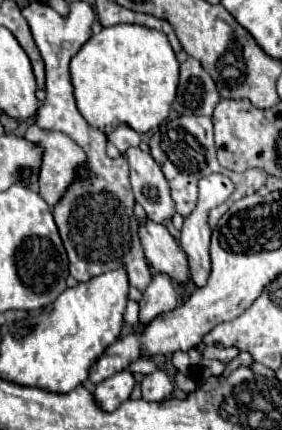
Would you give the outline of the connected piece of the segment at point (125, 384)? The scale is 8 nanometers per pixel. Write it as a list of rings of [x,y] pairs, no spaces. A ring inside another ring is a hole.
[[[124,370],[124,372],[118,372],[114,374],[112,378],[100,382],[96,388],[94,388],[94,398],[96,402],[102,406],[102,410],[106,412],[112,412],[116,410],[124,400],[130,398],[132,390],[134,390],[134,376],[132,372]]]

